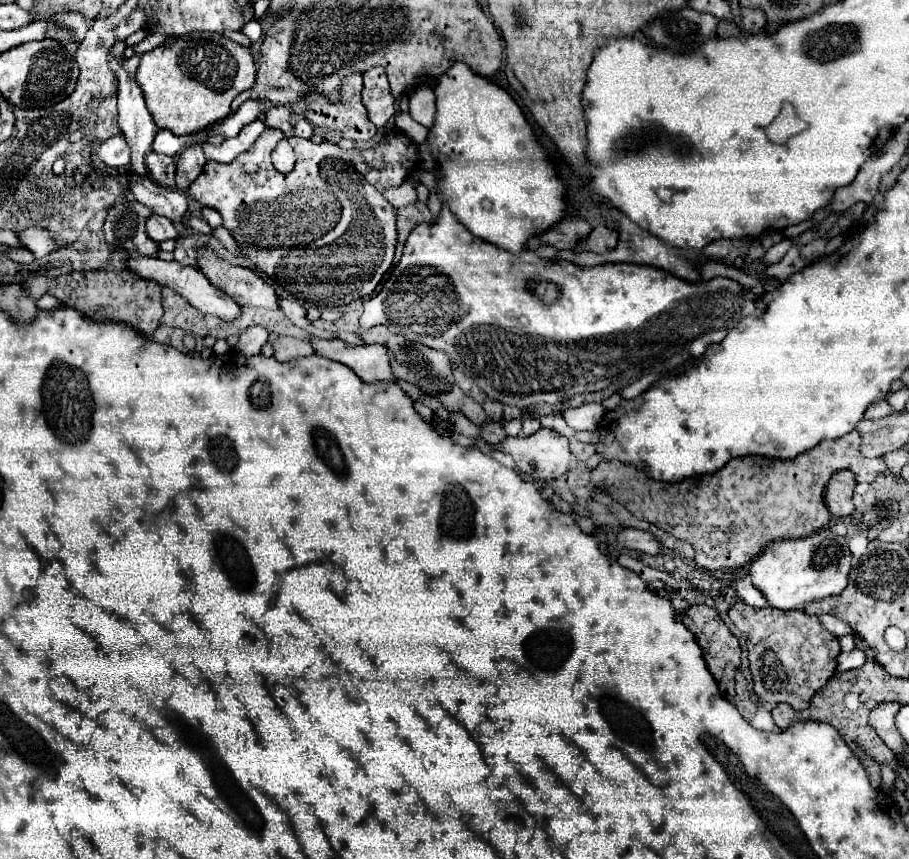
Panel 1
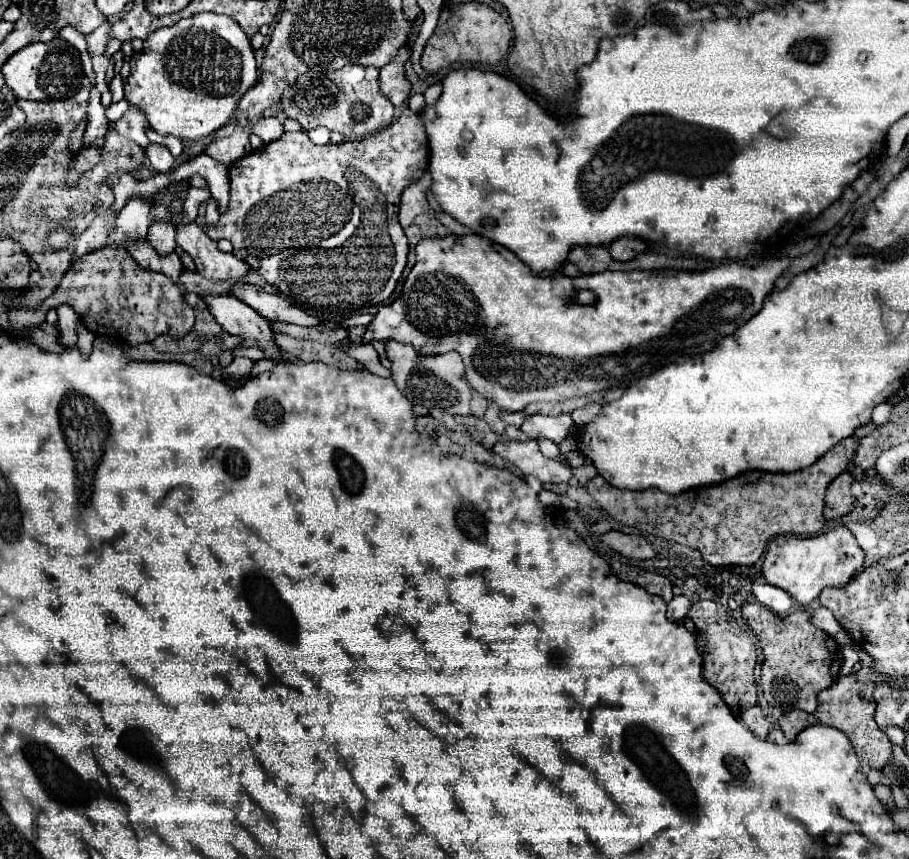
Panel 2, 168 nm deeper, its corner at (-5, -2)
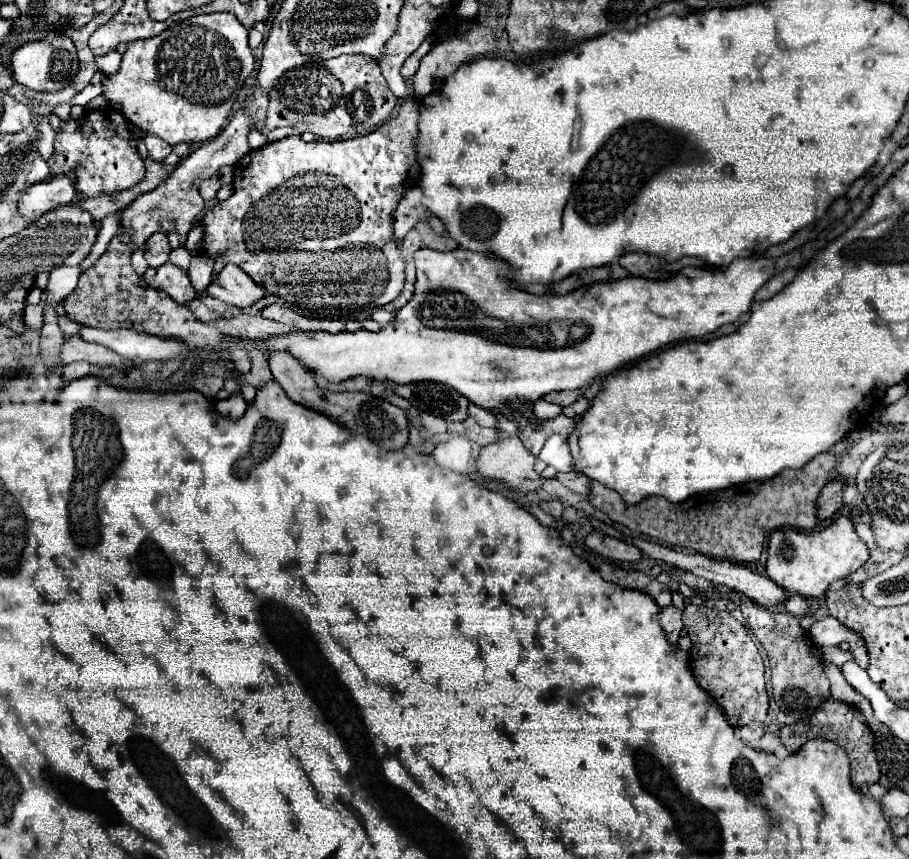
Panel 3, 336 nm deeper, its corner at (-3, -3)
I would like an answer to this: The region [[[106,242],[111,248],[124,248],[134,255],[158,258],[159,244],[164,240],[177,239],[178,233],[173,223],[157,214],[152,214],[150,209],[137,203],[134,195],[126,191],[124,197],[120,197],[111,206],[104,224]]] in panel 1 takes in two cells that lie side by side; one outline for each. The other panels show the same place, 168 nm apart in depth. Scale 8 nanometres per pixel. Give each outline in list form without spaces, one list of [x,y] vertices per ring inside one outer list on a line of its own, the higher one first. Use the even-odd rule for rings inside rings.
[[[126,191],[124,197],[120,197],[111,206],[104,224],[106,242],[111,248],[124,248],[128,253],[134,255],[148,256],[158,258],[159,244],[150,240],[146,232],[147,219],[151,217],[150,209],[137,203],[134,195],[130,191]]]
[[[152,214],[147,219],[146,232],[150,240],[160,244],[164,240],[177,239],[178,233],[173,223],[157,214]]]

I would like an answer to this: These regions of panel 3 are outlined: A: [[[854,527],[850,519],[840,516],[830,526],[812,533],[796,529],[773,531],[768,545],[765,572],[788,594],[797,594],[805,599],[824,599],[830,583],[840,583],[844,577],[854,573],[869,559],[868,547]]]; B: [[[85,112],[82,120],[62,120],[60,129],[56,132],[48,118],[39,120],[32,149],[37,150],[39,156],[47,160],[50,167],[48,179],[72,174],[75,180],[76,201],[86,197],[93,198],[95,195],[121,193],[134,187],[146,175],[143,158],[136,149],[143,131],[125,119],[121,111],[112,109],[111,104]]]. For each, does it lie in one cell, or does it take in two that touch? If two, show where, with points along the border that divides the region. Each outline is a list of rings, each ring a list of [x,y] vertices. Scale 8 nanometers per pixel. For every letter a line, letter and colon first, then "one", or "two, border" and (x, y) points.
A: one
B: two, border (55, 132), (53, 151), (47, 160)

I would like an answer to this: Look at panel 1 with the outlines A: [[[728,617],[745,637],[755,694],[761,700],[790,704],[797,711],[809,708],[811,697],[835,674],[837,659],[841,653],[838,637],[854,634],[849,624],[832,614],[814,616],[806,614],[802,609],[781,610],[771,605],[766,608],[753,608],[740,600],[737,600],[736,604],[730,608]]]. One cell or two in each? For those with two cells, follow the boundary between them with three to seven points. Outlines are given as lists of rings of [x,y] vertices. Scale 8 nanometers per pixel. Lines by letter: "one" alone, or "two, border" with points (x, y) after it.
A: two, border (818, 616), (818, 621), (838, 636)

